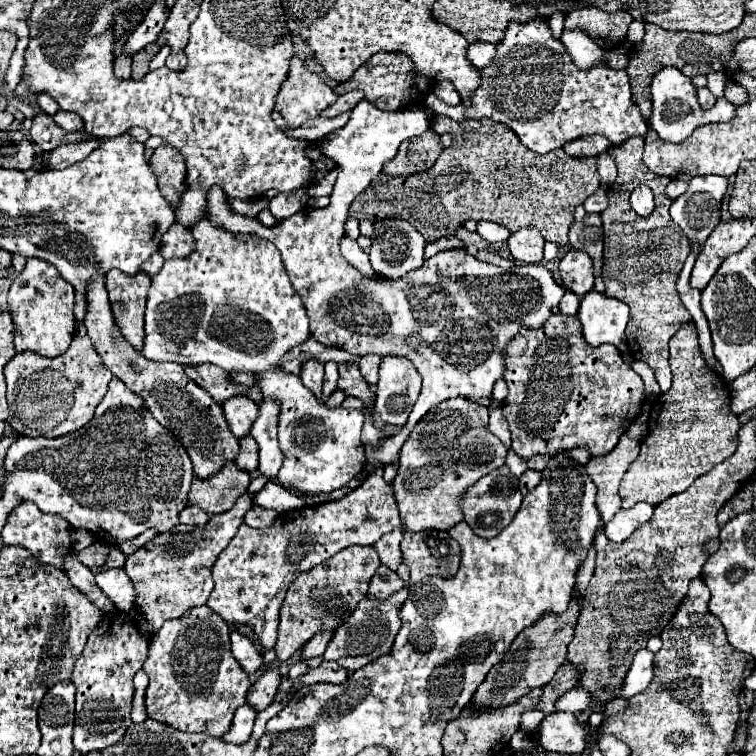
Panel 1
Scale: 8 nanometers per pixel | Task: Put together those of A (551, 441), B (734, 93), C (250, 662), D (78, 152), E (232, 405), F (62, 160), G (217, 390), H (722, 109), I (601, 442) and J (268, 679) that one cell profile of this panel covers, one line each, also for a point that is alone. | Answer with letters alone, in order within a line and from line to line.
A I
B
C
D F
E
G
H
J

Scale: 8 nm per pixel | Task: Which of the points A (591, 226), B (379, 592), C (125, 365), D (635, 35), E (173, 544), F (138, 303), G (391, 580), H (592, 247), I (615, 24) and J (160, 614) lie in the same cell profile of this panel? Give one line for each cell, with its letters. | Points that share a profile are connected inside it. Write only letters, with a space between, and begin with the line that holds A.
A H
B G
C
D
E J
F
I

